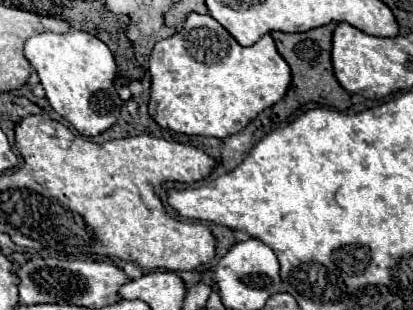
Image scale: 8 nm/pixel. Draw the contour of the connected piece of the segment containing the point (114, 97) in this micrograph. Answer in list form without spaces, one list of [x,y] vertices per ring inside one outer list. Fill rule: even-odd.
[[[70,30],[66,34],[36,34],[26,42],[24,54],[38,72],[50,106],[82,136],[98,136],[116,124],[122,100],[114,88],[116,62],[110,48],[94,34]]]

